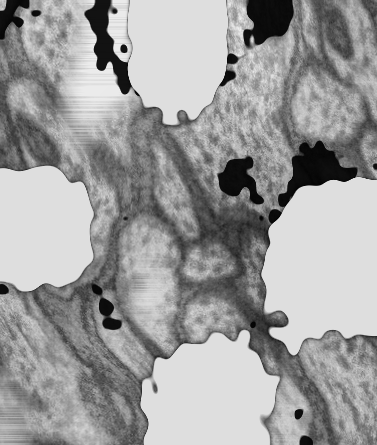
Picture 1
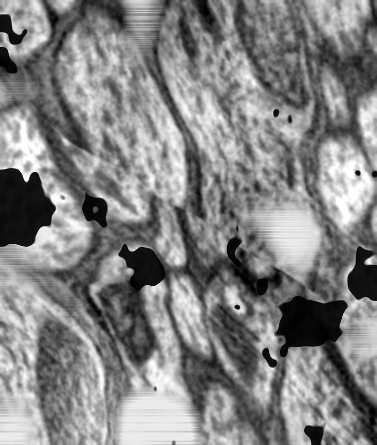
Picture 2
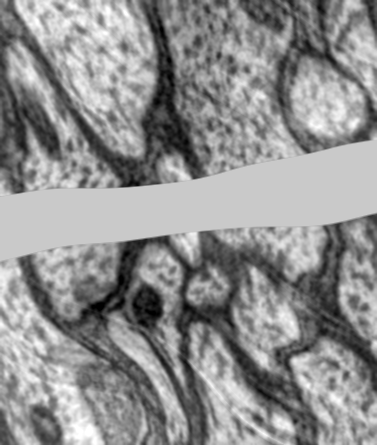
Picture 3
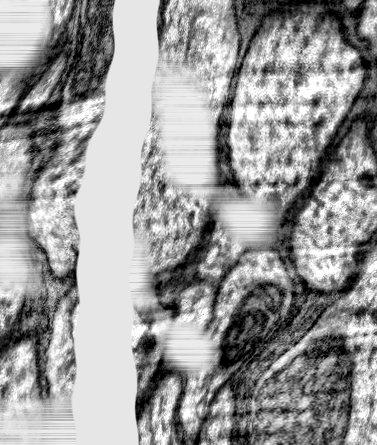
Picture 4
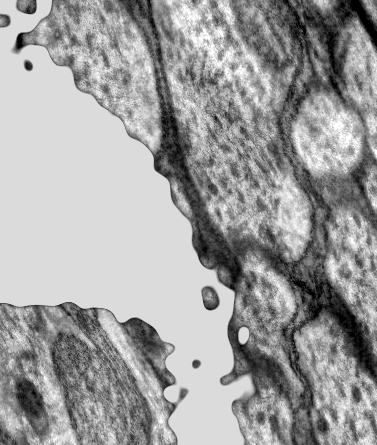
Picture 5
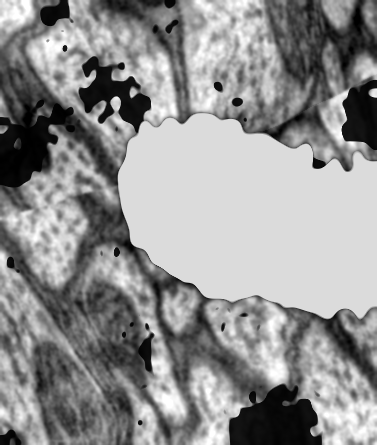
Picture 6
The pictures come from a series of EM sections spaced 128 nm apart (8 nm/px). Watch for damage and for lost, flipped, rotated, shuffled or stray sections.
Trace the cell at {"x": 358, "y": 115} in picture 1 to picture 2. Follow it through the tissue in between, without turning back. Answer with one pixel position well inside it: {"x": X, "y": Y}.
{"x": 345, "y": 185}

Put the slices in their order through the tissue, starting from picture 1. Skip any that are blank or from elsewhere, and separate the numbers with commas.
1, 3, 5, 6, 4, 2

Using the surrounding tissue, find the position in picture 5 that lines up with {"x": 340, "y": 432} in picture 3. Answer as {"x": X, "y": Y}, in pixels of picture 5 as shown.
{"x": 339, "y": 412}

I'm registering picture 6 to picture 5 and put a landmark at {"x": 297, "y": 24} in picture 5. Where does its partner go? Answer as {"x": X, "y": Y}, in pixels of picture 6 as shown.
{"x": 316, "y": 27}

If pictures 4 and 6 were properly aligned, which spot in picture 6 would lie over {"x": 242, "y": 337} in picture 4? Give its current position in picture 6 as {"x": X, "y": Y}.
{"x": 126, "y": 352}

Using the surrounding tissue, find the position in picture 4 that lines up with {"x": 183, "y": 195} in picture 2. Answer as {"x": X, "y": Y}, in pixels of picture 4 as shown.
{"x": 239, "y": 186}

